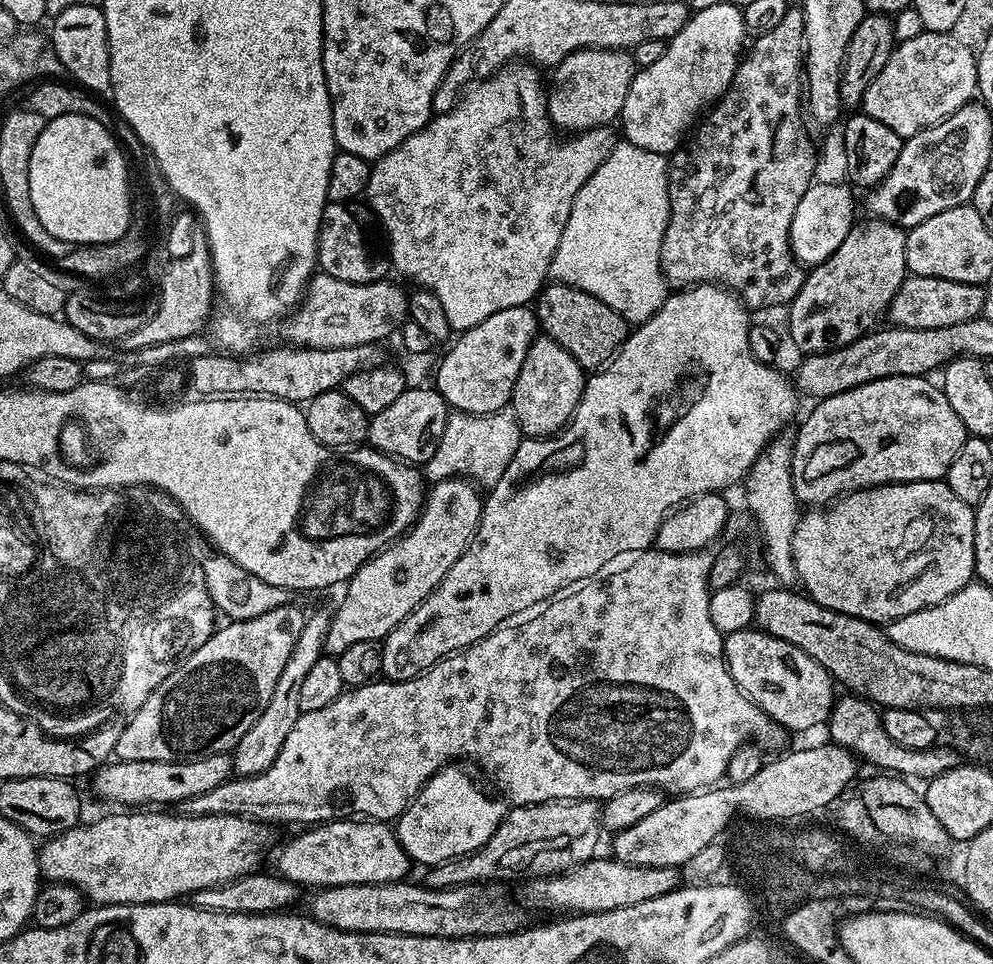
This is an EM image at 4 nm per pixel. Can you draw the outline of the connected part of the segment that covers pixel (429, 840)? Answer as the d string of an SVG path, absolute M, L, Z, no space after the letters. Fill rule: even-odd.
M449 763L447 768L440 768L429 780L422 786L420 793L408 803L408 808L395 821L394 831L402 850L406 850L409 861L425 866L441 864L450 858L458 858L462 854L470 854L478 850L492 837L494 830L504 821L506 804L503 799L495 795L487 796L482 789L476 785L476 780L467 772L467 767L459 763Z

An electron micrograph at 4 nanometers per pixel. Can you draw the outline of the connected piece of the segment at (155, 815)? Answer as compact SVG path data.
M120 810L117 816L104 816L101 820L81 822L75 828L66 830L62 834L45 839L39 849L40 874L45 881L58 884L72 884L84 893L89 901L101 904L167 904L179 901L181 898L191 897L193 892L203 888L213 888L219 884L228 884L240 876L247 876L249 872L257 871L264 860L264 851L268 848L267 823L251 820L249 816L185 816L177 814L171 816L168 810Z

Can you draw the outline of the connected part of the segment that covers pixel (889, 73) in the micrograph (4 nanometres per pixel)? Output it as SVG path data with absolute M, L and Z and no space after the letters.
M922 31L908 41L899 41L893 47L886 66L882 66L881 72L878 73L878 78L874 78L870 86L866 86L862 101L863 115L882 122L882 126L890 126L894 134L905 138L942 122L977 95L976 57L977 53L973 49L971 52L952 32Z

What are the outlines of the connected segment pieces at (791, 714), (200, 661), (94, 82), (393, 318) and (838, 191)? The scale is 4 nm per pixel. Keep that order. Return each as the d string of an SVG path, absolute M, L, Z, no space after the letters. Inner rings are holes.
M753 627L745 631L734 631L733 634L724 636L724 663L735 684L781 729L804 732L818 725L821 727L832 712L832 705L836 701L836 686L832 676L816 659L810 658L793 643L775 639L768 632Z
M290 602L286 606L278 606L278 610L269 610L266 614L258 614L258 618L234 620L225 623L225 628L217 627L210 639L199 646L198 650L194 650L193 653L180 660L171 669L169 677L154 689L142 706L138 707L137 712L127 717L122 734L118 734L116 756L130 762L186 762L187 760L206 758L210 754L231 753L242 738L242 734L246 734L246 730L250 730L250 726L254 726L254 722L258 722L262 710L266 710L266 705L270 702L270 694L274 694L274 685L278 683L282 669L286 666L287 659L290 658L290 650L294 650L294 642L298 642L298 634L302 634L305 615L305 609L295 608L295 603Z
M70 6L62 14L51 17L50 41L57 58L61 60L64 72L72 75L81 89L92 94L107 93L110 82L110 46L106 34L106 18L101 6Z
M317 271L308 282L299 304L288 313L284 324L284 336L289 345L298 348L345 348L384 342L388 335L395 333L405 320L409 319L407 291L403 292L396 284L387 284L377 278L371 284L342 282L342 278L330 278L330 274Z
M814 182L806 194L802 194L802 202L798 202L798 210L794 210L788 235L792 254L801 265L815 266L826 262L826 258L830 258L830 254L834 254L834 250L846 242L846 234L850 234L852 225L857 223L856 200L851 192L853 189L844 184Z

